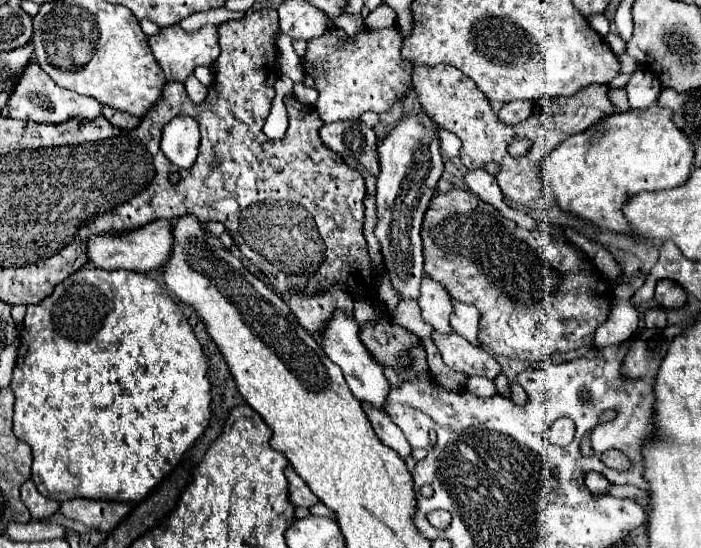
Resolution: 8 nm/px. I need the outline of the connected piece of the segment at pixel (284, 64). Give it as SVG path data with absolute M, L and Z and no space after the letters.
M279 33L279 69L287 75L293 83L301 83L305 79L305 71L301 69L301 59L293 51L291 39Z

